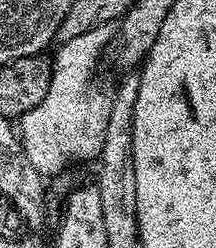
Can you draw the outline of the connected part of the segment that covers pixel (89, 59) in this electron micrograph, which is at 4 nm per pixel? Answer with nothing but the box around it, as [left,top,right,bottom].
[18,25,113,180]

